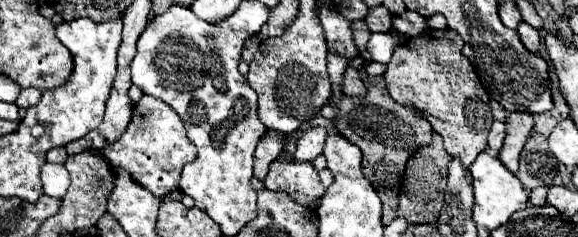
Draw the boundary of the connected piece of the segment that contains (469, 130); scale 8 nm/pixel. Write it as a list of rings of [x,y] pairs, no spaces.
[[[424,30],[416,38],[396,46],[388,70],[384,74],[386,88],[390,96],[404,104],[412,106],[432,124],[434,132],[444,138],[446,152],[460,158],[468,170],[476,156],[488,148],[488,130],[494,122],[490,110],[490,96],[480,84],[478,74],[472,64],[462,58],[464,40],[452,30]]]

